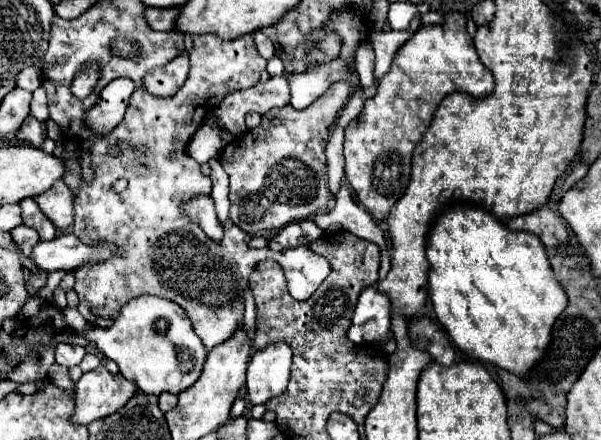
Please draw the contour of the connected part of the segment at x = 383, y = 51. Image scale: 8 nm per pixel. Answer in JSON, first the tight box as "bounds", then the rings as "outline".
{"bounds":[370,16,420,82],"outline":[[[418,16],[412,20],[410,24],[410,30],[408,32],[372,32],[370,34],[370,40],[372,40],[372,46],[374,46],[374,52],[376,52],[376,68],[374,68],[374,76],[376,76],[376,82],[388,72],[390,64],[392,64],[392,58],[396,54],[396,50],[410,38],[410,34],[414,30],[420,28],[420,20]]]}

